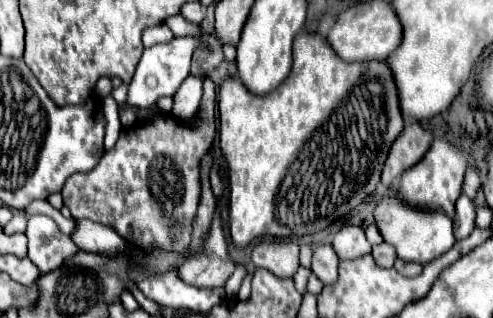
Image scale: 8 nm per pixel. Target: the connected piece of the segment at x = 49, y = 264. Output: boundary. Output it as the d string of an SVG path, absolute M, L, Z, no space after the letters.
M31 216L27 222L27 232L29 240L29 252L27 256L37 264L41 274L55 270L67 256L73 256L77 252L77 246L67 238L55 220L47 216Z

